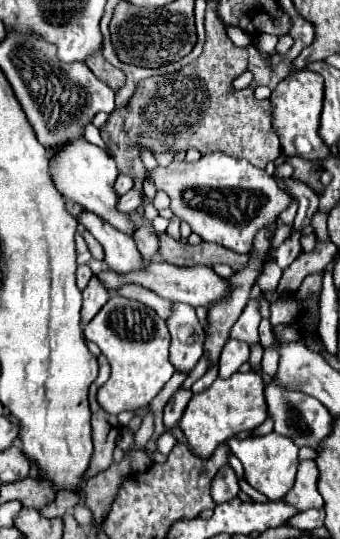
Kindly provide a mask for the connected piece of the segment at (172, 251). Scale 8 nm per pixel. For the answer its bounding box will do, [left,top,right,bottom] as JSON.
[158,233,250,271]

